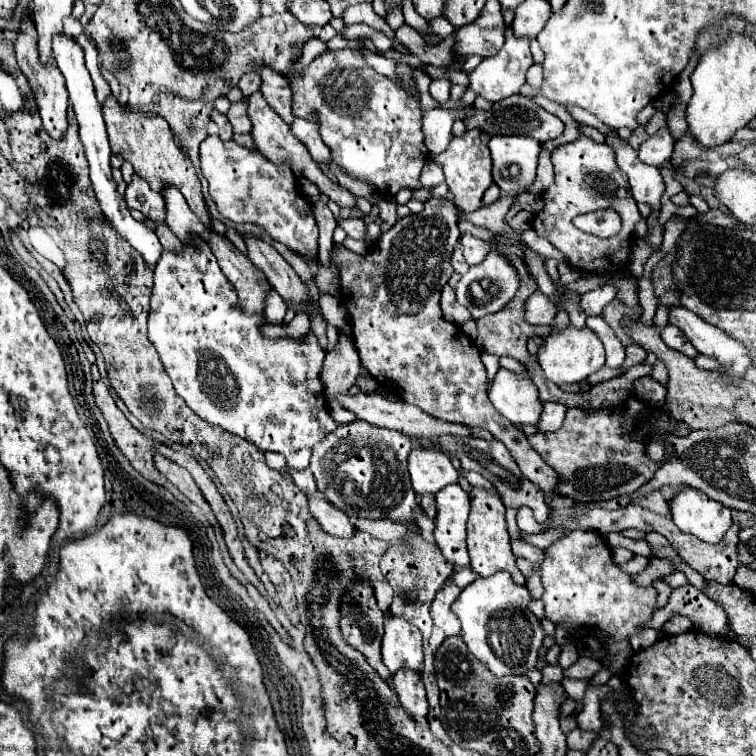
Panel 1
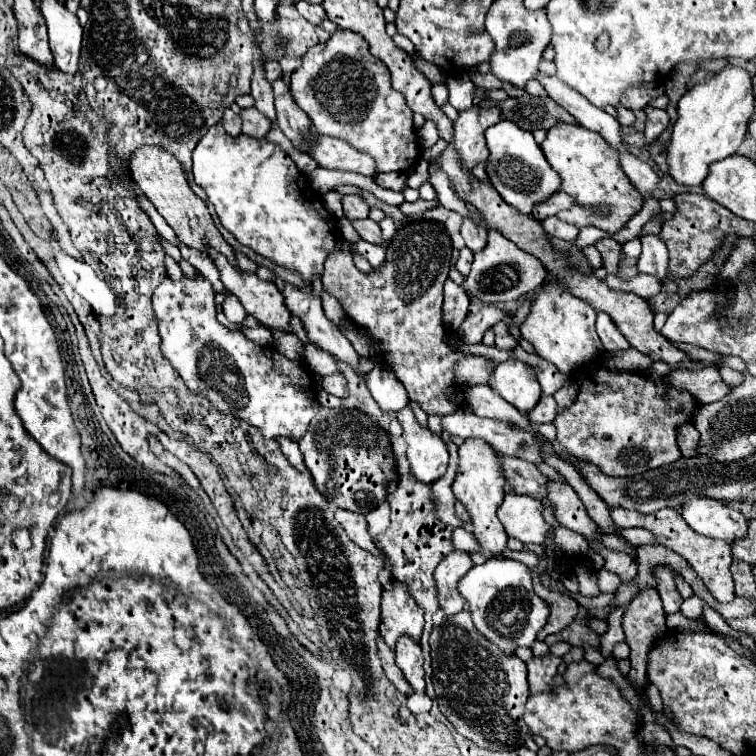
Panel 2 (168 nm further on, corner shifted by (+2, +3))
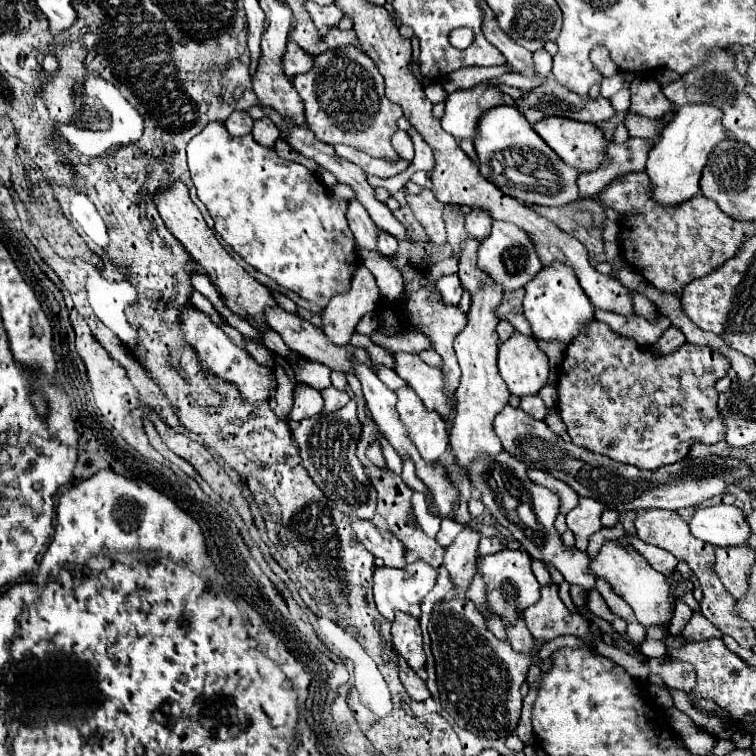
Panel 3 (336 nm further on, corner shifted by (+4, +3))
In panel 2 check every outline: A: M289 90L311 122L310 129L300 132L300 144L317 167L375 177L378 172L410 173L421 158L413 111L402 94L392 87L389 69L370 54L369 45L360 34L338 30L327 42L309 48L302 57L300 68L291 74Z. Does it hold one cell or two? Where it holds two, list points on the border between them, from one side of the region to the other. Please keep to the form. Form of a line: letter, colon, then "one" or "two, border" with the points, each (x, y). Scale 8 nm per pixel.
A: two, border (309, 129), (339, 137), (354, 148), (364, 151), (373, 160), (376, 172)

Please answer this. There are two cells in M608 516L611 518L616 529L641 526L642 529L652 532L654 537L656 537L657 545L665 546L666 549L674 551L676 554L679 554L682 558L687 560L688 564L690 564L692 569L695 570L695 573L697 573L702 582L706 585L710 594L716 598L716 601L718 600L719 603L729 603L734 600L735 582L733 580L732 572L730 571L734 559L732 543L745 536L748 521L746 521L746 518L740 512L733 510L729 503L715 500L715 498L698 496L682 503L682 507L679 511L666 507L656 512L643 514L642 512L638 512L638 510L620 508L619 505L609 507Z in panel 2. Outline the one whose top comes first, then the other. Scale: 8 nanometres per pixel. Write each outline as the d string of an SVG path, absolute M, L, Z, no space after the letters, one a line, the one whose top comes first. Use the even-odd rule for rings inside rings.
M698 496L682 503L679 513L696 533L733 543L747 532L746 518L727 502Z
M619 506L609 507L609 515L616 529L635 528L641 526L654 534L657 545L665 546L666 549L674 551L682 558L685 558L700 577L702 582L708 588L710 594L718 600L719 603L729 603L735 597L735 582L733 580L732 562L734 559L732 552L732 543L720 539L710 539L707 536L698 534L692 530L679 511L670 507L662 508L656 512L643 514L638 510L629 510Z

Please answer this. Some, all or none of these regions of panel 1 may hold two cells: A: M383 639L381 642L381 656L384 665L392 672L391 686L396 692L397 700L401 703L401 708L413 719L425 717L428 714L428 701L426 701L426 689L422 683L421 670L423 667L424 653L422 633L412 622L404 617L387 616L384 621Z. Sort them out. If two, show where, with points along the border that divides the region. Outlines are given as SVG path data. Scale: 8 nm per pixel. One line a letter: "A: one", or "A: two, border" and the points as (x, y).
A: two, border (419, 672), (408, 667), (401, 667), (392, 673)

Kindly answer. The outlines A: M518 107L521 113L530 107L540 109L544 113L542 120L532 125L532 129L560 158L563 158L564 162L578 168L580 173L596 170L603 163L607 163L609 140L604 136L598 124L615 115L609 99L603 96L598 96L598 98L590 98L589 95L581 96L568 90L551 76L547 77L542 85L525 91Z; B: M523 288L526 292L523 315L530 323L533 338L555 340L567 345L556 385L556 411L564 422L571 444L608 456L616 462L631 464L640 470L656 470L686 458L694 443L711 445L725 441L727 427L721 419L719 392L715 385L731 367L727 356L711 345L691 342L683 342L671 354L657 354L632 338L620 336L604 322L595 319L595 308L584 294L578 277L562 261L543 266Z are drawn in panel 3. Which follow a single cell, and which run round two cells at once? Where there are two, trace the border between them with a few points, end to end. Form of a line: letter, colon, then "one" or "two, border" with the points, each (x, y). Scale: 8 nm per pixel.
A: two, border (544, 117), (547, 115), (560, 115), (571, 119), (588, 121), (597, 125)
B: two, border (594, 319), (592, 318), (588, 321), (567, 345)

